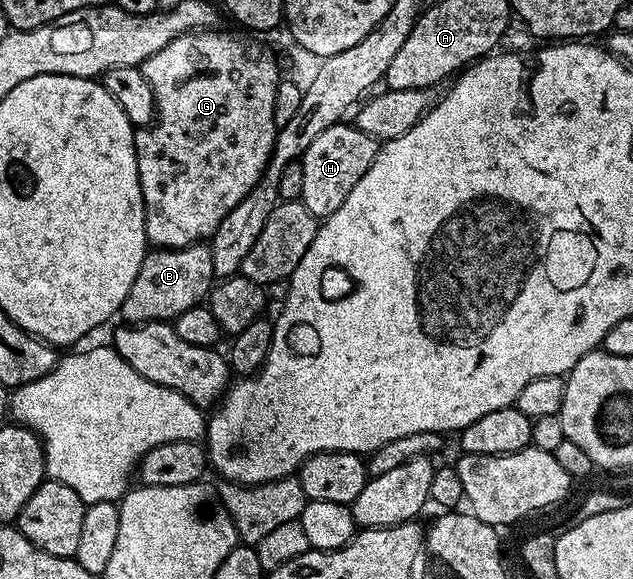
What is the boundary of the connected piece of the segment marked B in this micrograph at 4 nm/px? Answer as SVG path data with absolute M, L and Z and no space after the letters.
M207 243L185 248L156 248L145 255L138 278L134 278L134 286L130 286L130 294L126 294L122 302L119 319L130 324L175 321L178 314L209 299L216 279L212 250Z

